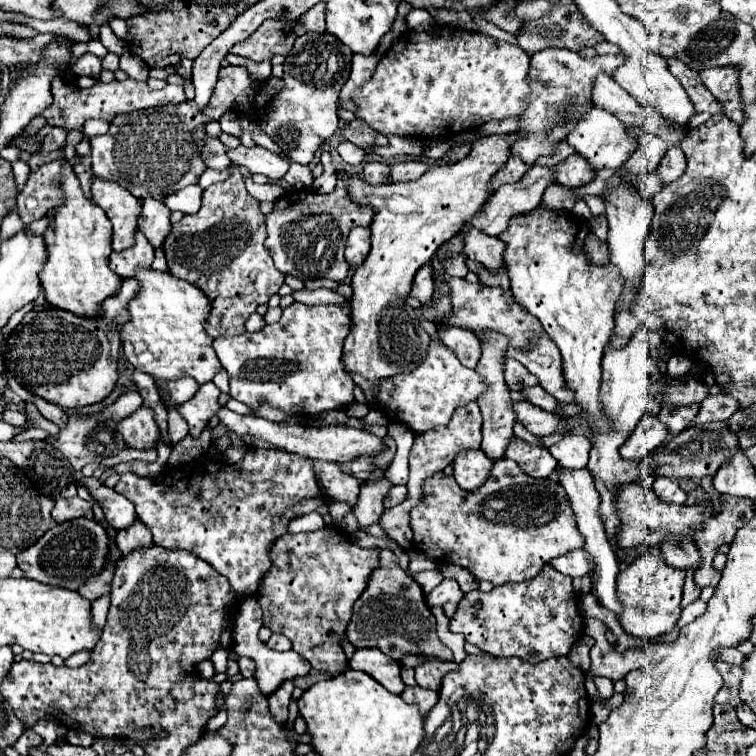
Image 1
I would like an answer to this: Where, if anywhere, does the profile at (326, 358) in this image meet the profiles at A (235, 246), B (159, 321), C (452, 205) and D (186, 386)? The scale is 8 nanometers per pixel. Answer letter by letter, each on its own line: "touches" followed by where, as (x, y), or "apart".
A: touches (229, 335)
B: touches (216, 354)
C: touches (342, 349)
D: apart

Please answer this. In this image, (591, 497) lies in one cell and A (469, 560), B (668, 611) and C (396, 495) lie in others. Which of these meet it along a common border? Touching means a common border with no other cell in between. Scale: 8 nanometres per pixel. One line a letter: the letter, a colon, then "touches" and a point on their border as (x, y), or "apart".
A: touches (573, 514)
B: touches (618, 594)
C: apart

